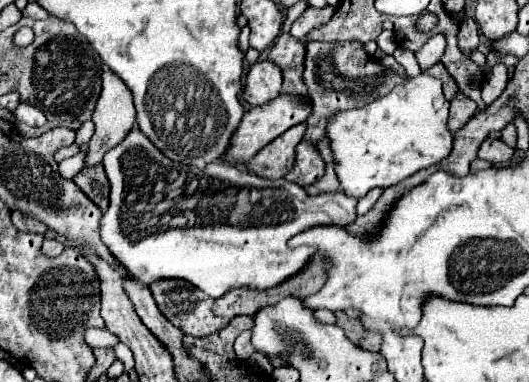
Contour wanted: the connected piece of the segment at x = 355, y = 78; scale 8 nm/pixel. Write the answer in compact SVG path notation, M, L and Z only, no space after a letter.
M307 42L303 80L309 88L309 96L313 104L313 112L307 118L307 130L303 140L317 142L317 150L321 152L323 160L331 164L333 154L329 150L327 138L324 138L329 114L337 114L337 110L367 106L379 96L389 94L393 86L399 86L407 78L393 74L393 70L385 70L381 62L377 62L373 56L367 54L361 42Z

